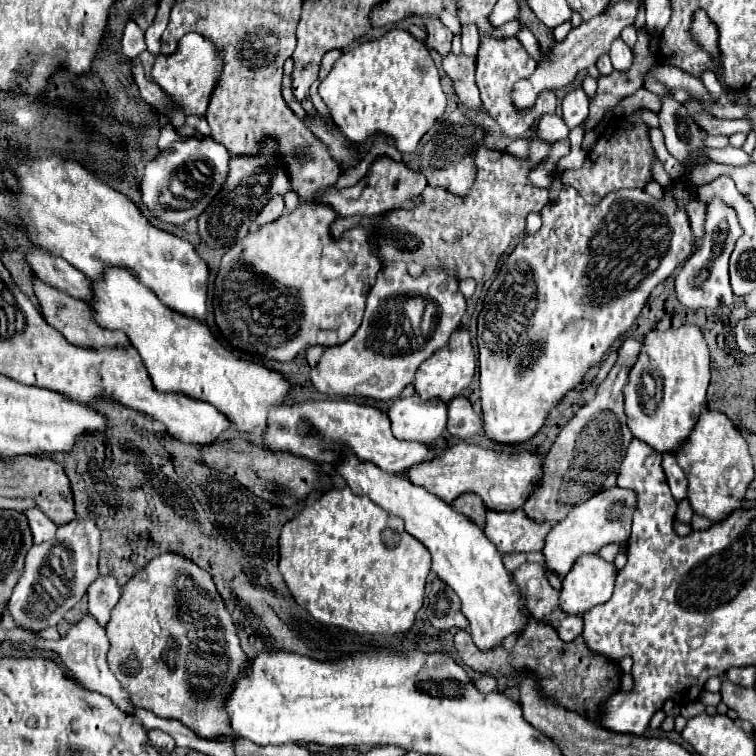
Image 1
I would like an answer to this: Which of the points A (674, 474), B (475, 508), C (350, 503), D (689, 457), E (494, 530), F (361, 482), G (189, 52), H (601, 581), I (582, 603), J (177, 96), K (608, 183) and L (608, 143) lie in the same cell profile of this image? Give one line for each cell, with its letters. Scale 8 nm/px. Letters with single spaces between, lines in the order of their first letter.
A
B
C
D
E
F
G J
H I
K L

